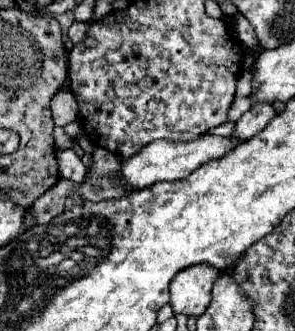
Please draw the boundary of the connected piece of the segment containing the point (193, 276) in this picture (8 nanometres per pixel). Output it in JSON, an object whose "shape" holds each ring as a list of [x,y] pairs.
{"shape":[[[191,265],[175,275],[171,281],[171,307],[175,313],[195,315],[205,313],[211,301],[211,289],[219,271],[213,265]]]}

